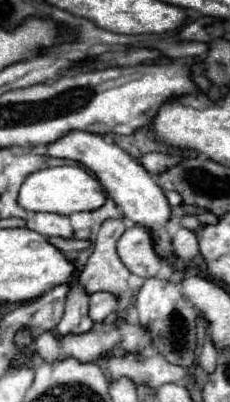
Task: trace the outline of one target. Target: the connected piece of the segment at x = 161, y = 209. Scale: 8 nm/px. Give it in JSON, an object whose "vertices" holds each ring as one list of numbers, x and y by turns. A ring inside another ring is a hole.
{"vertices":[[87,131,67,133,59,141,47,145,47,155,73,159,73,161,85,165,87,169,91,169,95,173,95,177,101,181,101,185,105,187,107,195,117,203,123,217,133,221,135,225,143,225,151,233,157,255,171,265,177,261,177,255,171,245,171,235,167,231,167,221,171,219,169,201,167,201,163,189,157,185,155,177,151,173,147,173,139,161,135,161,129,153,125,153,115,143,107,143,101,135,87,133]]}

